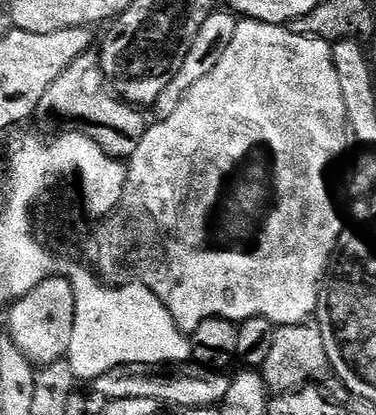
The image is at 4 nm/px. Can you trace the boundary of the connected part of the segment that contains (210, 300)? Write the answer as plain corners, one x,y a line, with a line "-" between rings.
251,20
237,21
234,40
230,40
226,52
222,52
222,60
218,60
213,70
202,76
186,96
182,96
182,104
178,104
170,116
149,125
146,136
142,136
138,148
127,159
126,188
120,201
124,205
124,218
128,218
128,210
144,218
144,246
140,246
140,250
132,250
136,258
128,254
128,270
144,278
150,292
162,300
179,330
191,332
202,324
202,320
211,318
225,318
237,324
251,318
265,318
275,327
298,326
315,315
320,284
328,273
328,263
336,253
336,245
346,225
346,218
340,215
340,206
332,191
332,165
340,157
345,157
350,142
346,100
342,96
342,84
338,84
332,48
331,42
310,34
295,34
291,28

